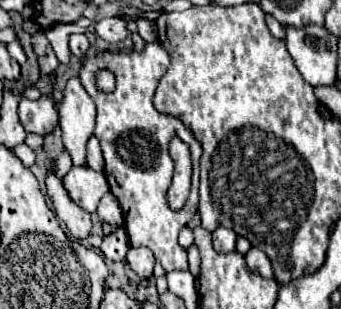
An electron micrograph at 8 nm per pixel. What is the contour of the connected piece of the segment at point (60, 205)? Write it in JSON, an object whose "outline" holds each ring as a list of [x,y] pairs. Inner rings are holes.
{"outline":[[[53,172],[47,178],[47,194],[53,200],[57,218],[67,226],[69,234],[75,240],[89,238],[89,232],[91,232],[91,216],[85,210],[81,210],[73,200],[69,200],[67,190],[63,190],[61,180]]]}

